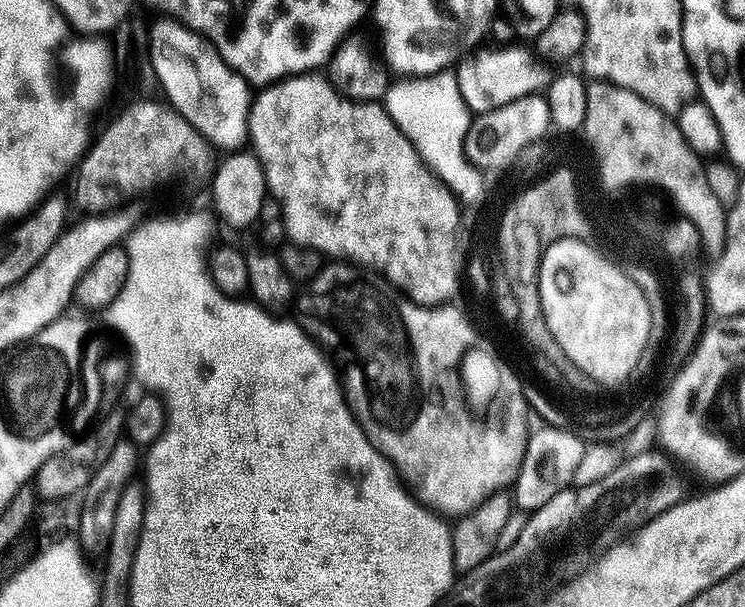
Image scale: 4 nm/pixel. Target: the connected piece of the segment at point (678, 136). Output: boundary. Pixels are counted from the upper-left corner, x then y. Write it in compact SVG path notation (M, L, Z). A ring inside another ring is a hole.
M592 80L586 90L586 114L588 115L589 136L599 152L604 176L608 176L608 184L625 184L632 180L656 180L664 184L675 193L676 200L680 200L680 208L700 224L700 232L704 232L704 240L708 240L708 248L720 255L716 248L722 252L728 233L728 214L726 206L718 202L718 197L710 190L706 182L706 164L696 151L682 138L682 130L678 130L675 119L669 113L658 110L646 98L638 98L630 90L622 86L607 84L604 80Z

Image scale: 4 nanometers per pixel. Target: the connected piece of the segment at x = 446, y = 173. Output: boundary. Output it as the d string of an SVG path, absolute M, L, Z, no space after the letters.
M445 70L429 76L397 79L389 83L382 103L398 130L410 138L414 150L418 150L426 167L453 196L467 198L486 191L485 173L472 165L464 153L464 138L470 123L470 113L466 102L462 102L455 71Z

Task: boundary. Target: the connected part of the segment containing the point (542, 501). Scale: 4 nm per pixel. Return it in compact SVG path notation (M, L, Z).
M540 426L540 429L533 429L528 436L526 448L523 452L523 460L519 466L519 474L512 484L513 503L517 509L524 512L533 512L540 509L566 487L572 484L574 469L578 466L579 461L583 457L587 445L574 434L569 431L558 430L557 428L549 428Z

